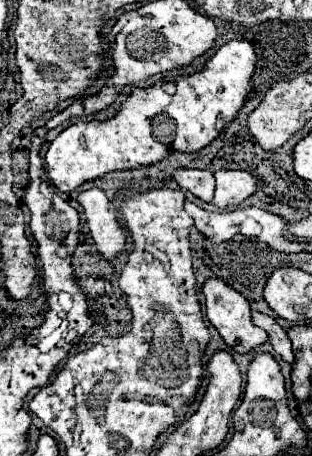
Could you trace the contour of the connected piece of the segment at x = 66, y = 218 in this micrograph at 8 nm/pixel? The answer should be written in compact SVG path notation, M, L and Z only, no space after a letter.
M43 183L41 186L27 186L25 190L25 204L31 210L31 222L29 222L29 230L31 236L37 242L37 254L41 260L41 268L43 268L43 286L51 295L57 295L58 302L65 314L61 324L52 332L43 328L43 334L55 335L55 339L51 344L58 343L65 333L69 330L75 330L75 334L79 334L79 338L85 334L85 330L93 324L93 320L89 318L87 312L87 304L85 304L85 294L81 292L81 288L77 288L77 284L73 282L73 272L71 272L71 254L73 248L79 242L79 214L73 206L69 206L65 200L59 202L59 194L57 194L54 186L50 183Z

